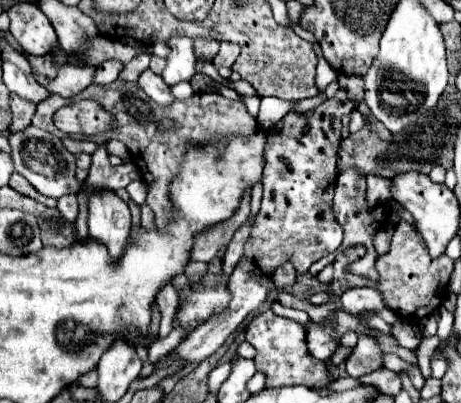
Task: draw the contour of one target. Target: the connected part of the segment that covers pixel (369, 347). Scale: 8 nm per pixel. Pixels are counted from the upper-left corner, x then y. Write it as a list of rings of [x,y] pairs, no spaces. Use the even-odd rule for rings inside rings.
[[[362,335],[358,339],[354,353],[346,359],[346,369],[348,369],[348,375],[354,379],[366,373],[372,373],[376,369],[382,369],[382,351],[374,337]]]

